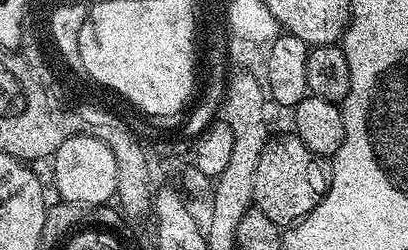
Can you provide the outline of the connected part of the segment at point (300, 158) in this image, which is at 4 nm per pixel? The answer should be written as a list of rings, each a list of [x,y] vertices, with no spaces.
[[[297,136],[293,139],[278,139],[274,147],[265,148],[260,153],[253,206],[259,207],[264,217],[272,217],[272,221],[282,229],[306,218],[326,195],[328,171],[322,168],[322,163],[323,160],[311,153],[308,145],[304,145],[304,141],[300,141]]]

